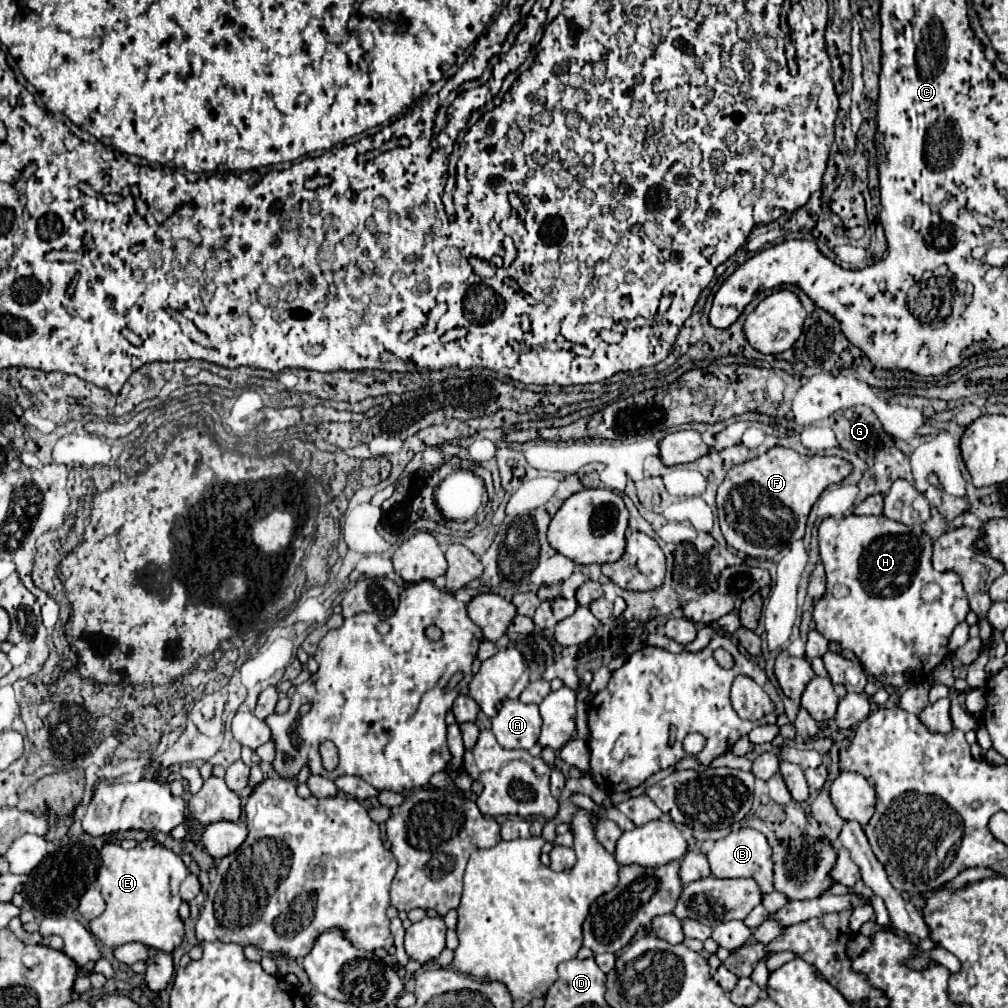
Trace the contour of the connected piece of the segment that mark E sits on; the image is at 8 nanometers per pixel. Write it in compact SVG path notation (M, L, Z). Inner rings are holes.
M104 844L100 859L98 884L106 910L90 920L90 932L110 948L126 942L140 942L148 948L172 954L184 938L184 922L178 914L182 904L178 886L188 876L188 868L182 858L160 844L130 850L118 844Z

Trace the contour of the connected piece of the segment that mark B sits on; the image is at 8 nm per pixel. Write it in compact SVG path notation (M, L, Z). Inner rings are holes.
M742 828L738 832L730 832L726 838L716 840L712 850L706 854L710 862L710 870L714 878L752 878L760 886L762 896L770 894L774 890L772 886L772 850L770 844L766 842L766 836L752 830L752 828Z

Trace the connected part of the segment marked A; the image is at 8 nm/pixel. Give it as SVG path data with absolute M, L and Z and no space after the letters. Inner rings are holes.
M504 700L498 714L492 718L492 732L502 748L524 748L530 750L538 742L542 718L536 704L522 704L520 700Z

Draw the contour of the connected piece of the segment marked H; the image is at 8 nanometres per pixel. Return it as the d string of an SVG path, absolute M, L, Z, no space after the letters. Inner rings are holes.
M850 514L844 518L824 518L818 528L818 546L828 582L824 596L814 604L812 618L816 622L816 630L824 638L852 650L862 662L864 670L884 684L902 686L906 682L926 678L948 656L948 638L970 612L958 574L936 572L932 568L932 540L928 534L924 534L920 526L910 528L886 516ZM928 582L936 582L942 588L942 596L936 602L922 600L920 592Z

